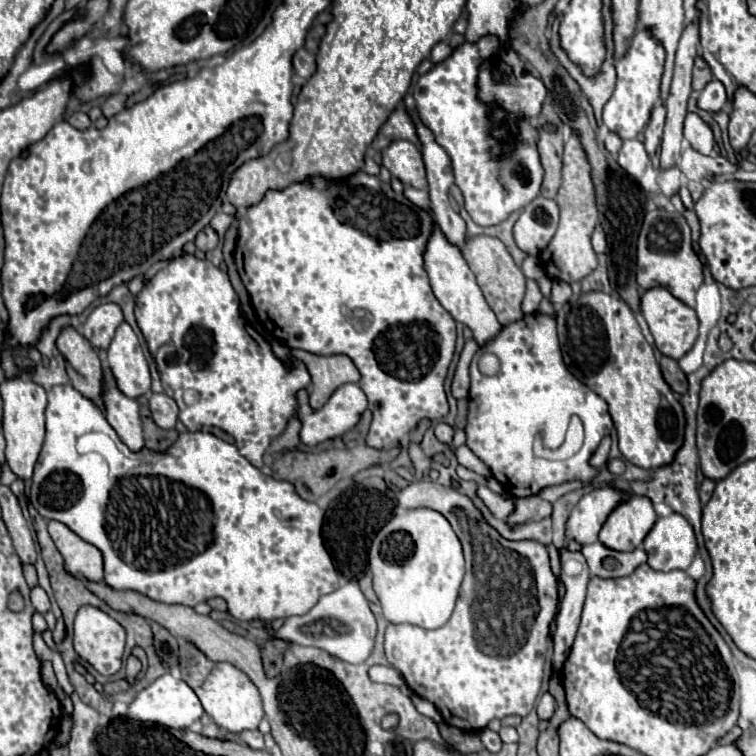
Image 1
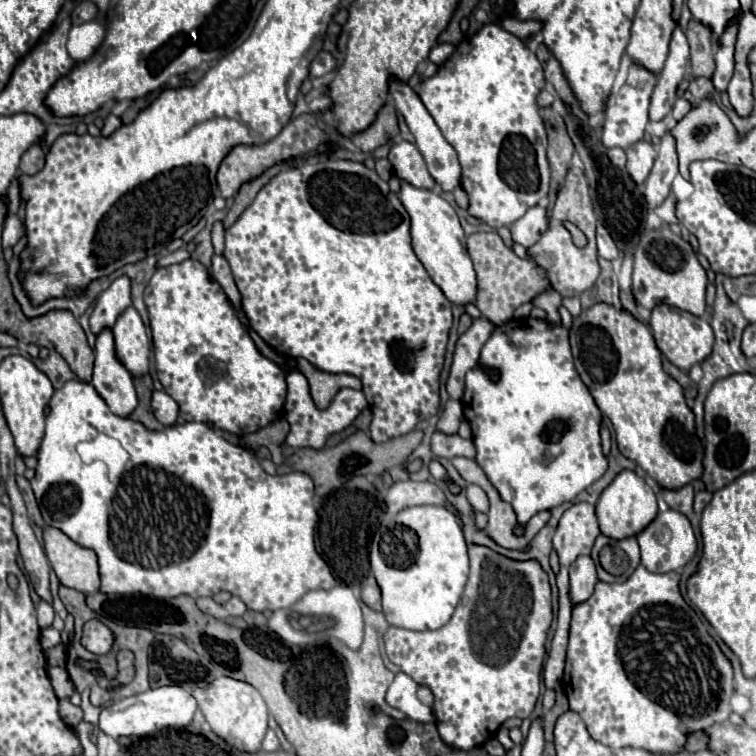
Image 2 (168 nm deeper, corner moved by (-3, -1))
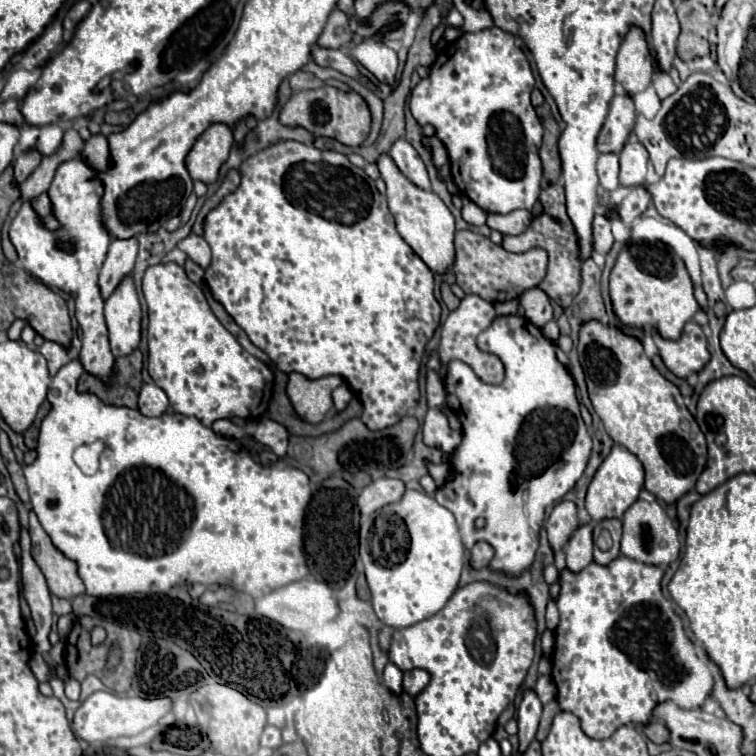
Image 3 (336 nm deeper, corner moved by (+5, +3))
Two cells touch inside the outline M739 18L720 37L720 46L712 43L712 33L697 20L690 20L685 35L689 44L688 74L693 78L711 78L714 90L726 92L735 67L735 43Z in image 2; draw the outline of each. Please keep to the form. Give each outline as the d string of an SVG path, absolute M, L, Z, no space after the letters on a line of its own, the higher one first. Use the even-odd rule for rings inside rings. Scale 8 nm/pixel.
M739 18L732 21L731 27L720 37L720 46L715 47L715 72L711 77L714 90L726 92L735 67L735 43Z
M690 20L685 35L689 44L689 76L711 78L715 72L715 45L709 28Z

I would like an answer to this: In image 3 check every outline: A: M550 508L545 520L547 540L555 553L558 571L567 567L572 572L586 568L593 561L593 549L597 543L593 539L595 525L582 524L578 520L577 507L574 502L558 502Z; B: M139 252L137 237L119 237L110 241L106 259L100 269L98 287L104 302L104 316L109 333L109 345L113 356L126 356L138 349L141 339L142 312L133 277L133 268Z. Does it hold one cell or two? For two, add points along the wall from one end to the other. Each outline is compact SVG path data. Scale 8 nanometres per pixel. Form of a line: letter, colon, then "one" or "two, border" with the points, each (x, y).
A: two, border (579, 525), (573, 530), (563, 547), (566, 566)
B: two, border (132, 273), (128, 272), (124, 275), (106, 299)

